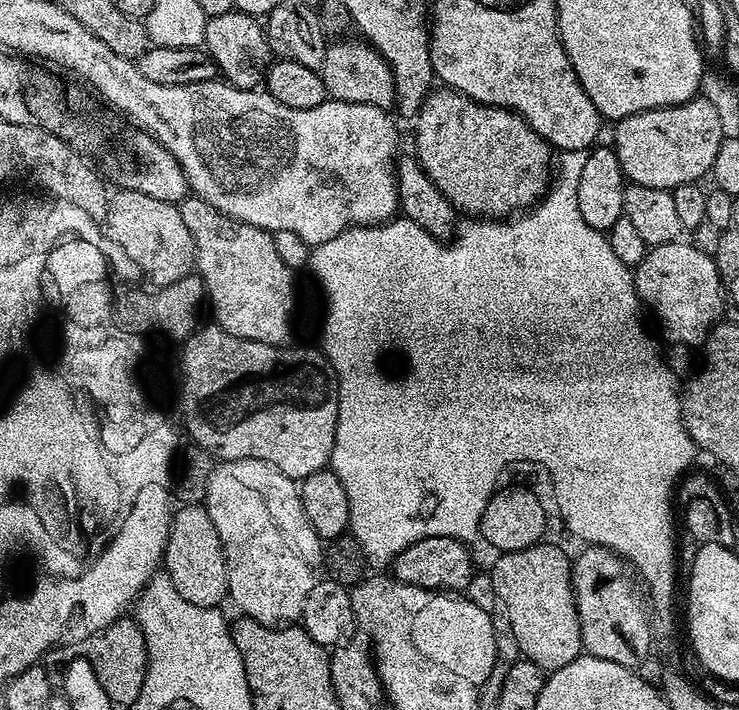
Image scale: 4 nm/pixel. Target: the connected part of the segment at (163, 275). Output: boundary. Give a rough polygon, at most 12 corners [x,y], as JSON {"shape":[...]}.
{"shape":[[120,190],[106,234],[171,289],[194,268],[196,247],[180,209]]}

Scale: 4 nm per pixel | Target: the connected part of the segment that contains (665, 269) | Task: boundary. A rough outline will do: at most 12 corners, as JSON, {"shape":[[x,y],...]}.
{"shape":[[649,247],[636,294],[676,344],[703,345],[722,308],[715,259]]}

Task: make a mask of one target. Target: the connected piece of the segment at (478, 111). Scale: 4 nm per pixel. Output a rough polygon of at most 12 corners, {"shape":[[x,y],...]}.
{"shape":[[440,86],[415,157],[472,218],[547,196],[554,152],[519,112]]}

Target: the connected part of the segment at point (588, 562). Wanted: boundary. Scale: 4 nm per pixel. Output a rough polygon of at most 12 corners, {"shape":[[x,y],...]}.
{"shape":[[617,553],[572,560],[583,651],[635,669],[654,637]]}

